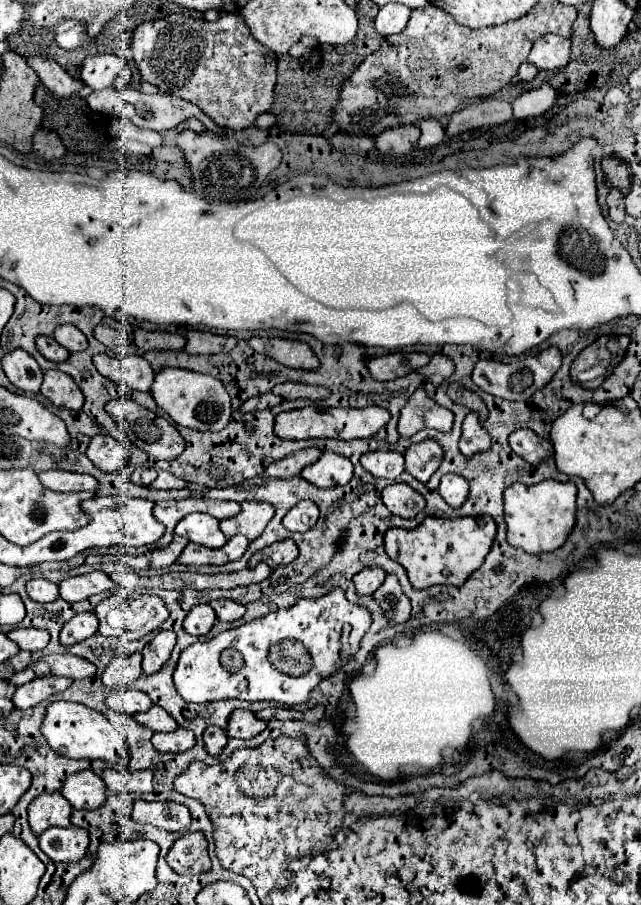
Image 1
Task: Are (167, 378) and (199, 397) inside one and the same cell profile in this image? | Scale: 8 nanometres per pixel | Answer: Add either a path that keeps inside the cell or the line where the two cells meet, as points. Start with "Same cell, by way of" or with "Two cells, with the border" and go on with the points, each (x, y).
Same cell, by way of (185, 379)

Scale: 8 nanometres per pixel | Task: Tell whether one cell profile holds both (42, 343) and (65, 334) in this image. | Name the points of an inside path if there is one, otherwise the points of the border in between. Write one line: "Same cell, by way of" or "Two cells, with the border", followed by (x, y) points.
Two cells, with the border (52, 335), (54, 336), (54, 339), (56, 339), (56, 341), (60, 343), (62, 347), (65, 347), (71, 354)

